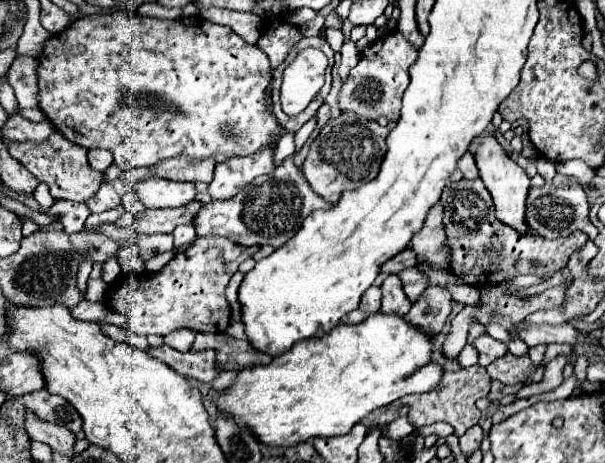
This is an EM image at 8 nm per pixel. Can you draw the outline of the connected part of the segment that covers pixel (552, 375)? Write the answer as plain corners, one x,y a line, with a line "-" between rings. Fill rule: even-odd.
557,356
555,360
551,360
551,362
545,366
543,380
541,380
541,382
535,382
535,384
525,384
525,386
517,392
517,398
529,398
529,396
535,396
535,394
543,394
543,392
555,390
555,388
563,382
563,366
565,366
565,364
567,364
565,356

